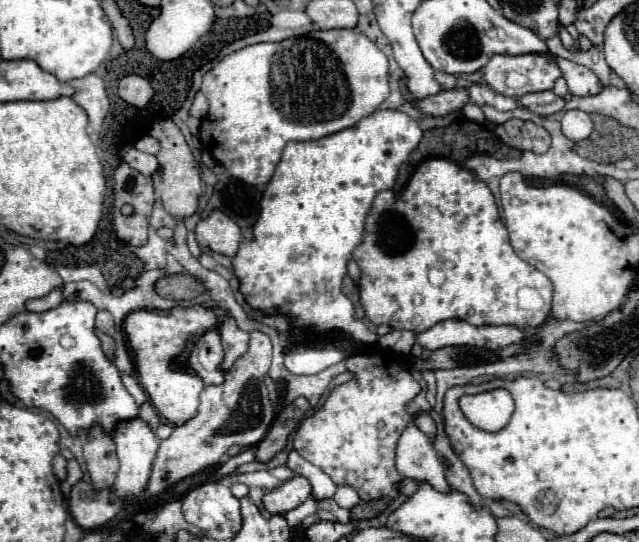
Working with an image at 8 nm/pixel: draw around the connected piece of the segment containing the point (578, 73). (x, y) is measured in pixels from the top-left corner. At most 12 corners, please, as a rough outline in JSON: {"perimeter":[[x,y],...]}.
{"perimeter":[[567,59],[561,67],[569,93],[583,97],[601,91],[599,79],[587,67]]}

